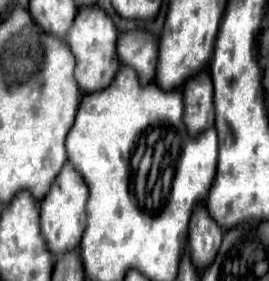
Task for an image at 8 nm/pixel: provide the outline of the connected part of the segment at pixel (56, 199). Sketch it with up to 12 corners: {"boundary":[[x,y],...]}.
{"boundary":[[66,163],[40,203],[52,255],[76,251],[88,187]]}

